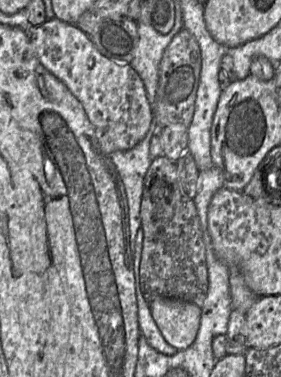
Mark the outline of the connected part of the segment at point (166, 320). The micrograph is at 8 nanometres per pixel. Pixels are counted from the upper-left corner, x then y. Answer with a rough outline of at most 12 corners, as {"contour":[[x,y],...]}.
{"contour":[[165,297],[149,302],[168,344],[178,351],[197,336],[201,308]]}

